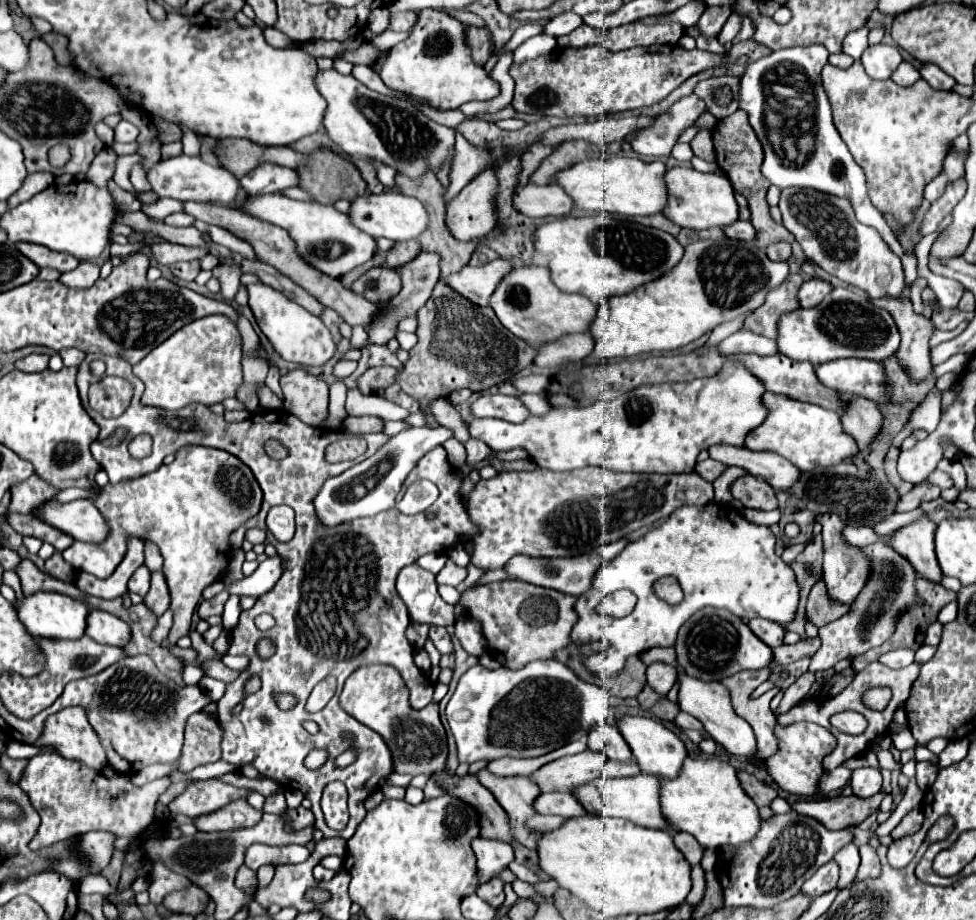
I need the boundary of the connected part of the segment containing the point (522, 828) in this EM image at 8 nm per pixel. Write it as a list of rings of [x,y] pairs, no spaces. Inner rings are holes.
[[[481,769],[477,777],[507,811],[513,827],[513,837],[527,849],[535,849],[543,833],[531,831],[527,827],[527,819],[537,815],[537,811],[533,811],[533,803],[537,795],[541,795],[537,785],[531,783],[529,777],[497,777],[487,769]]]

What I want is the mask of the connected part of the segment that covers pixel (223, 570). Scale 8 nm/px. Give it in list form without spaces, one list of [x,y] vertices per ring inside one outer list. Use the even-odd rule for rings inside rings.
[[[185,445],[175,453],[175,461],[171,465],[161,465],[157,471],[147,473],[137,479],[129,479],[123,483],[107,483],[101,495],[95,499],[97,509],[107,517],[111,525],[109,537],[101,545],[93,543],[73,543],[73,547],[63,551],[65,561],[75,567],[77,571],[87,571],[99,579],[107,579],[127,551],[127,539],[137,537],[143,541],[151,541],[159,547],[165,565],[163,573],[169,585],[171,595],[171,609],[175,613],[173,627],[169,631],[169,641],[177,643],[179,637],[189,633],[191,627],[191,613],[201,601],[201,591],[215,581],[221,581],[227,575],[229,561],[231,561],[231,533],[245,525],[251,517],[255,517],[261,509],[263,491],[251,477],[241,477],[241,473],[251,473],[247,465],[243,465],[237,457],[221,449],[209,449],[199,445]]]

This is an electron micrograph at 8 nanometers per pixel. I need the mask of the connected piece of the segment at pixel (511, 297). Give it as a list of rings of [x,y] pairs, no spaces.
[[[519,265],[499,283],[489,301],[503,327],[507,327],[513,335],[537,349],[565,335],[591,331],[593,317],[597,317],[599,311],[599,305],[595,305],[591,299],[577,293],[563,293],[551,281],[551,271],[547,267]]]

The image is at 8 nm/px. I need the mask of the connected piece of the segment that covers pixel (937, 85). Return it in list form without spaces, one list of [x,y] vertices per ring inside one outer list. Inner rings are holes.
[[[927,63],[923,69],[921,69],[921,77],[933,87],[933,89],[953,89],[957,85],[957,81],[951,77],[951,75],[945,75],[945,71],[941,71],[941,67],[933,65],[933,63]]]

